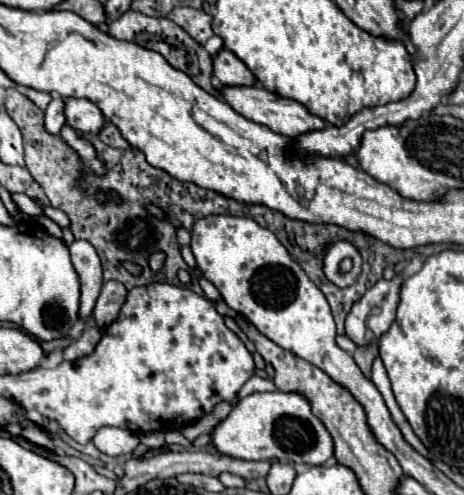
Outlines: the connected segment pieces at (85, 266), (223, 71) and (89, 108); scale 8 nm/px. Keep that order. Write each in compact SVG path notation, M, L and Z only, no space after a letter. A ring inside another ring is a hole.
M74 241L70 247L74 269L80 277L80 309L78 317L82 321L92 319L92 311L96 305L96 299L102 289L102 263L96 253L96 249L88 241Z
M226 47L214 55L214 77L222 85L254 85L256 79L250 69Z
M66 99L66 123L76 131L98 135L106 125L100 107L88 99Z

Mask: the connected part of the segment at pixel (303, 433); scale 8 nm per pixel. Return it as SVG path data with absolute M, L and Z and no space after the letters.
M282 391L252 393L236 401L230 415L214 427L210 443L224 455L248 461L278 459L286 463L322 465L334 455L330 433L310 411L310 403L306 401L306 397Z

